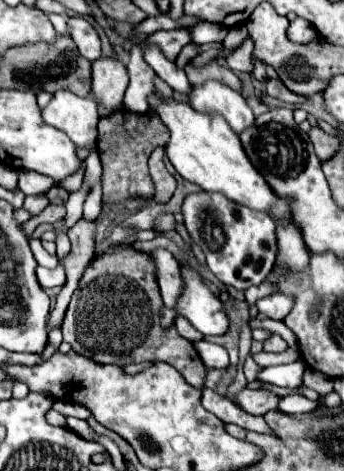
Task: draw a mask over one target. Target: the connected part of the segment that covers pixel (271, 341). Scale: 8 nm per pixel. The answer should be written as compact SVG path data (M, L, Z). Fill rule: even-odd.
M271 334L265 340L265 352L283 352L287 348L287 342L279 334Z

